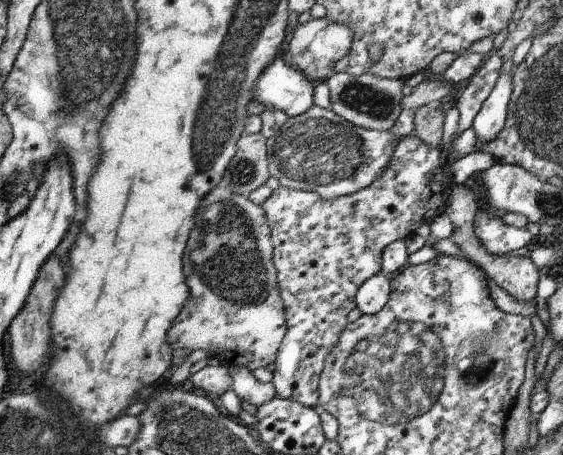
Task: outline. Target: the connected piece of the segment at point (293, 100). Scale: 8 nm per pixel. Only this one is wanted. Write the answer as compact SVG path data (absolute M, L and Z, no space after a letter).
M278 53L258 77L252 89L252 100L260 101L264 107L283 111L288 117L299 116L314 105L315 86L289 64L285 54Z

